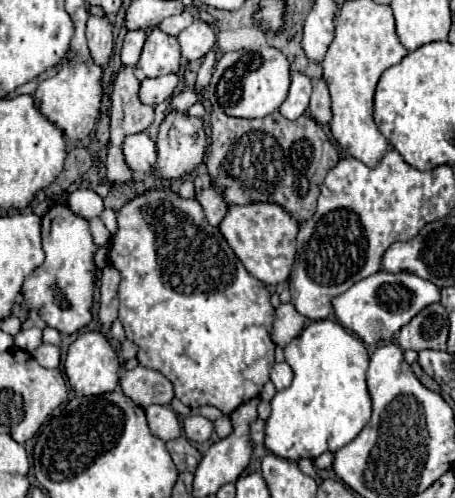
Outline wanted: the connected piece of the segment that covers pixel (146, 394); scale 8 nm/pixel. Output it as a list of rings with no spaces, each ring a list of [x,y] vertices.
[[[144,366],[126,370],[120,378],[120,388],[134,404],[142,408],[148,408],[152,404],[170,404],[174,398],[170,380],[164,374],[158,374],[158,370]]]

